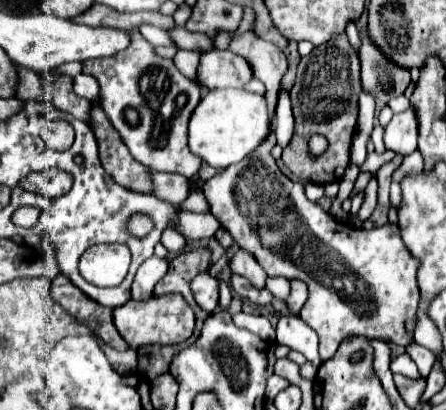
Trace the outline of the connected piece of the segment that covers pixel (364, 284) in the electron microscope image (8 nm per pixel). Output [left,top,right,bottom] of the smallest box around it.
[203,31,419,361]

